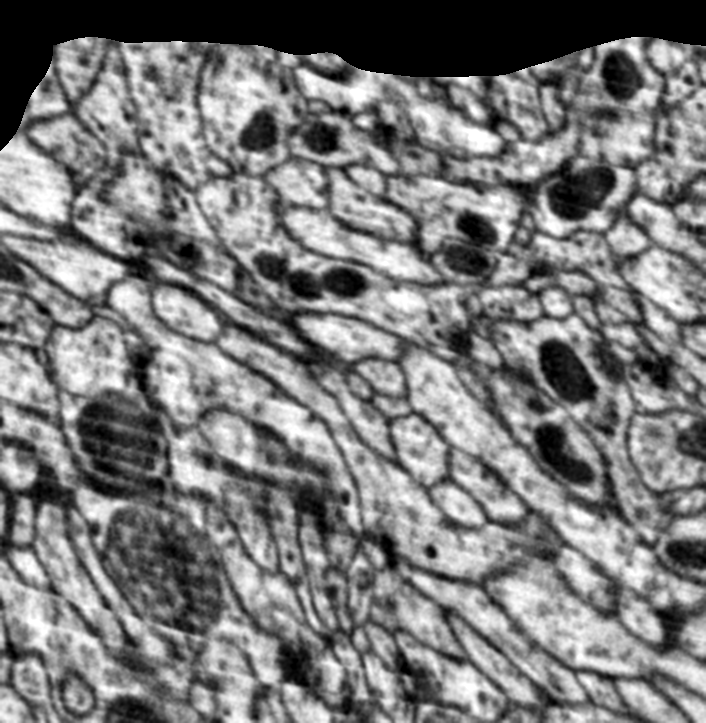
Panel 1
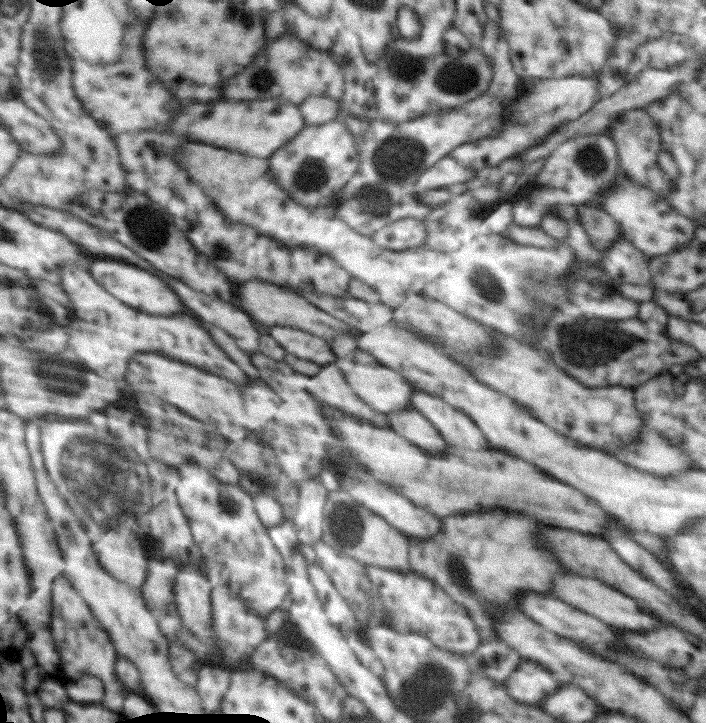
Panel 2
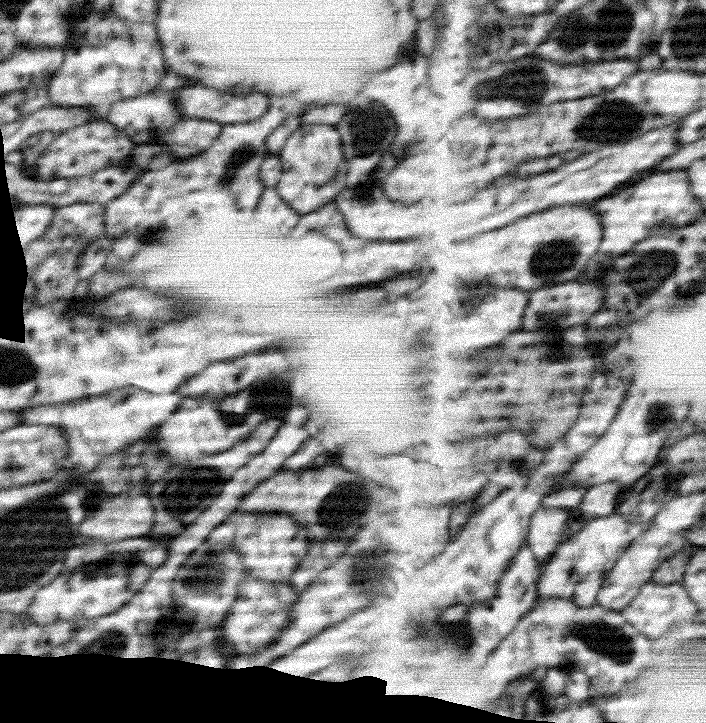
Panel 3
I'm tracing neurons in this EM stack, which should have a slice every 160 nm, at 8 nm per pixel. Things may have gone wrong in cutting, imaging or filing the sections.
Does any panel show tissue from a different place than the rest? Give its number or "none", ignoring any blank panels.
none

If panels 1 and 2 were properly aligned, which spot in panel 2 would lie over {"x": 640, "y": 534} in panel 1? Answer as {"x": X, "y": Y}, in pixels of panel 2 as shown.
{"x": 577, "y": 435}

